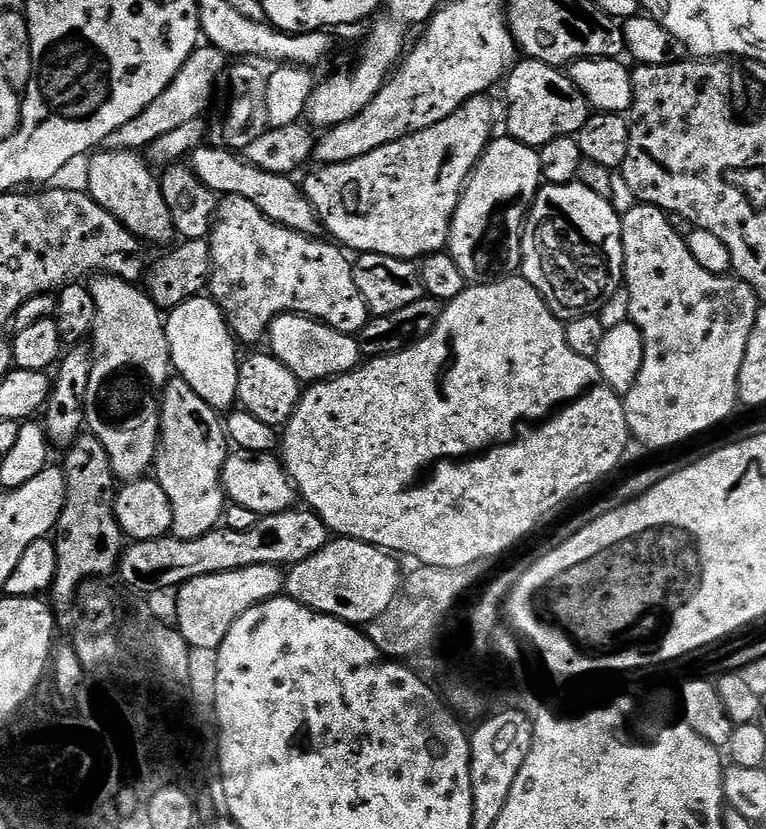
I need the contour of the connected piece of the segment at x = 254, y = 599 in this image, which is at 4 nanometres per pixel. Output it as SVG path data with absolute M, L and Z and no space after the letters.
M246 566L242 570L230 570L222 574L206 574L180 585L176 596L175 627L190 648L215 653L222 646L230 626L254 606L267 600L274 600L286 588L286 572L283 567Z

